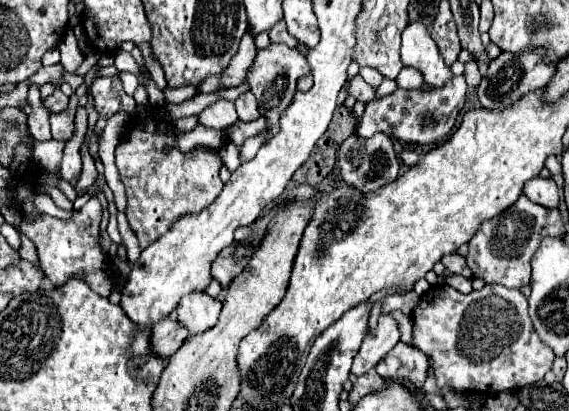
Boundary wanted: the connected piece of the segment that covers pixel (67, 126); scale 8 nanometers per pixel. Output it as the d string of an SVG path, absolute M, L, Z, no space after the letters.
M72 95L70 97L70 105L64 113L56 113L50 117L50 125L52 125L52 137L54 139L62 139L68 141L72 137L74 131L74 113L78 107L78 97Z

